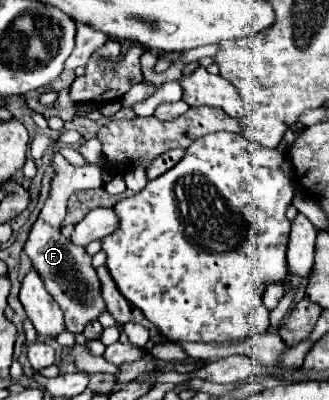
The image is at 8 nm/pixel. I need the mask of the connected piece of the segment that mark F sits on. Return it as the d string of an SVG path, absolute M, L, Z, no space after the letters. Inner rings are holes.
M49 200L45 202L37 222L33 224L29 238L23 246L23 252L29 256L31 268L39 274L47 292L55 298L55 302L65 312L65 324L71 334L83 332L89 322L97 320L107 310L101 298L101 284L91 264L91 256L85 252L83 246L71 244L71 240L61 234L59 222L57 226L49 224Z

